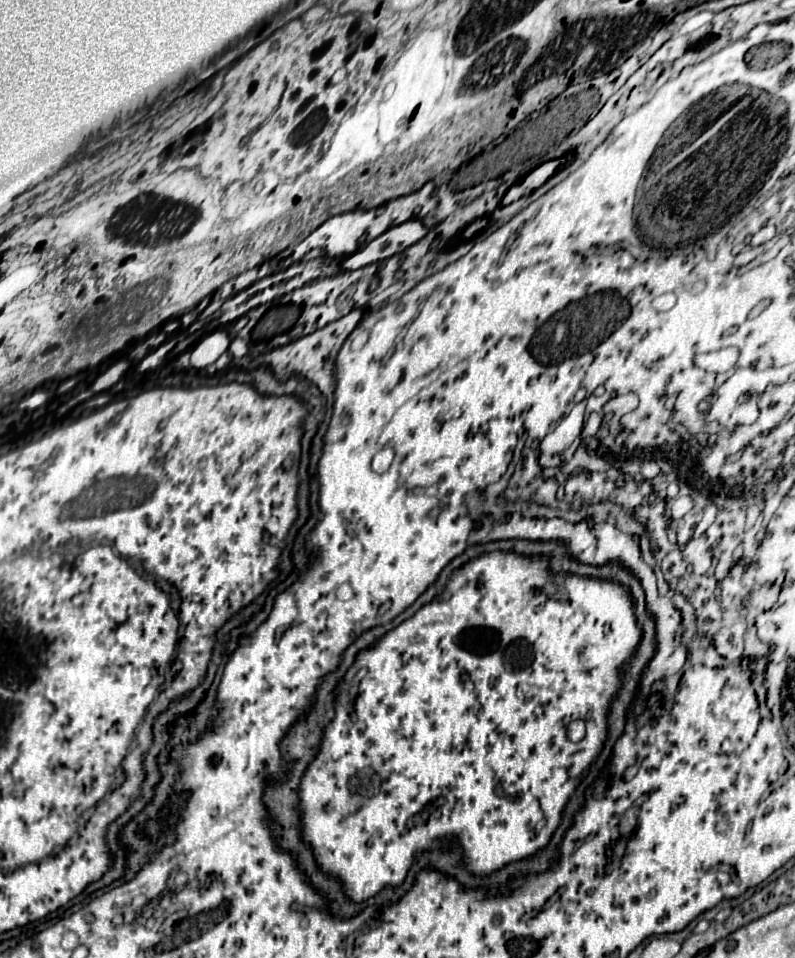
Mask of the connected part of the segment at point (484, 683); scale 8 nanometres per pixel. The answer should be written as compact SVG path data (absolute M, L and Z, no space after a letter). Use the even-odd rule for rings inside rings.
M498 552L484 554L476 558L476 564L470 562L462 570L454 572L444 594L436 602L420 608L410 620L406 620L382 640L378 640L374 648L360 652L358 660L346 674L346 678L356 678L356 674L364 674L358 698L354 702L354 712L346 712L344 708L336 712L334 720L326 726L326 740L320 746L316 760L310 764L308 772L300 782L304 838L308 844L312 844L320 866L328 874L334 874L344 882L344 888L354 902L362 902L374 896L384 886L400 884L414 856L424 848L436 846L440 838L460 838L460 844L466 854L466 866L474 874L488 874L492 870L498 870L502 862L520 860L542 850L554 834L570 794L574 792L581 778L588 774L589 770L584 772L584 768L602 748L602 742L606 738L608 700L616 692L618 674L624 666L624 660L636 648L638 640L640 628L632 614L630 596L618 584L590 580L582 576L554 576L548 570L548 564L544 564L544 560L500 558ZM574 720L586 722L586 736L580 742L570 742L566 734L568 724Z

